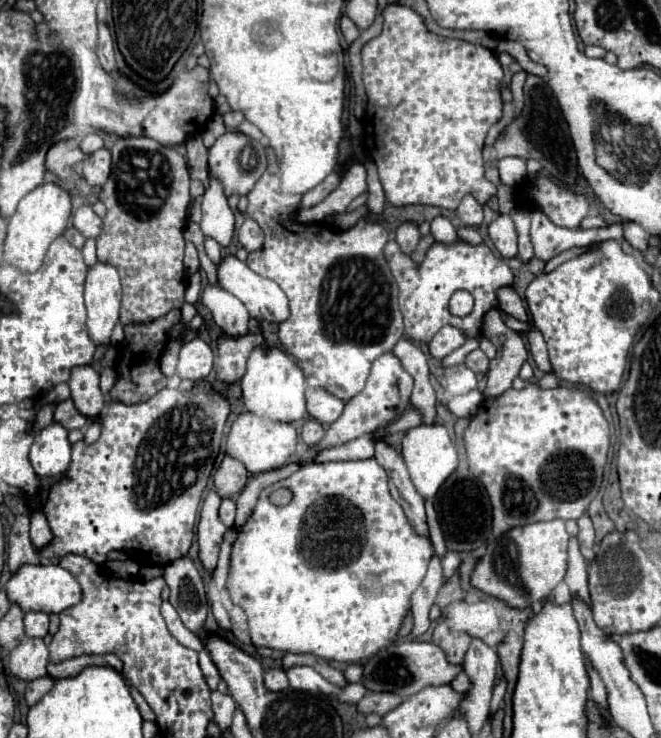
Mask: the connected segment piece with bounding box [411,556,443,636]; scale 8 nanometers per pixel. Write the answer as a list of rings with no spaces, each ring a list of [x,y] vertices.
[[[437,556],[431,558],[429,570],[419,584],[419,588],[413,592],[411,598],[411,612],[413,612],[413,634],[421,636],[429,628],[429,610],[437,598],[437,592],[443,584],[443,574],[441,574],[441,560]]]

